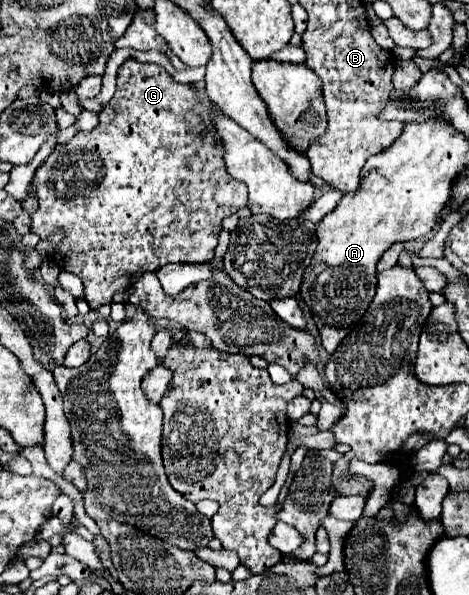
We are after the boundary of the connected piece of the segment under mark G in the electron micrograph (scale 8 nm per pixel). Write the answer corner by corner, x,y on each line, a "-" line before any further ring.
127,60
117,74
117,90
115,96
103,110
99,112
99,124
91,132
77,132
67,144
55,146
51,156
37,168
33,182
37,184
37,196
39,196
39,210
31,214
31,232
39,234
41,238
47,238
55,230
65,230
65,240
59,244
59,252
55,254
55,262
61,270
67,270
71,274
77,274
83,280
85,286
85,300
89,302
91,310
95,310
101,304
109,304
113,300
115,290
133,286
145,272
155,272
161,266
169,262
209,262
213,258
213,248
217,246
217,236
221,232
221,222
235,214
239,208
247,206
247,186
243,182
237,182
227,174
225,162
223,162
223,148
215,136
215,128
209,120
209,106
207,100
201,100
207,96
199,96
199,90
191,84
177,84
169,72
159,64
143,64
137,60

